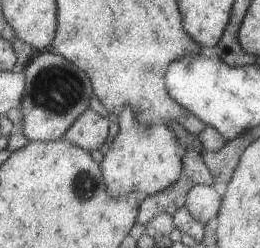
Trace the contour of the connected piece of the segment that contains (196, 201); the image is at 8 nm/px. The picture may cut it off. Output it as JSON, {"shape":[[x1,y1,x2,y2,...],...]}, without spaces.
{"shape":[[195,186,187,196,185,206,202,223,213,224,223,203,223,192,216,186]]}

